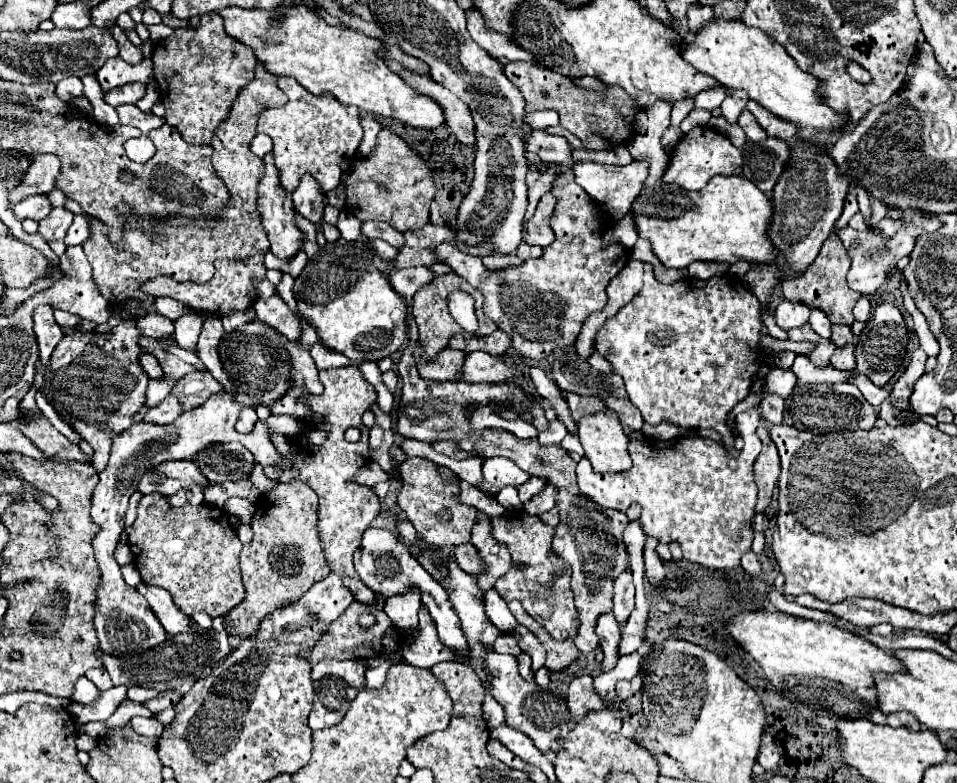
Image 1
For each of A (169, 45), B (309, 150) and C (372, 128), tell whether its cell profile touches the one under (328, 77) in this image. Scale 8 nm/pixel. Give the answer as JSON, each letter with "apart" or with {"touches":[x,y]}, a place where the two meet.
{"A":{"touches":[237,39]},"B":{"touches":[313,93]},"C":{"touches":[371,114]}}

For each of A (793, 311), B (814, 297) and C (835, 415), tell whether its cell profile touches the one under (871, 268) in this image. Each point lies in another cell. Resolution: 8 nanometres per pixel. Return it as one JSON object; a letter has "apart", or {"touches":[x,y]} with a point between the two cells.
{"A":"apart","B":{"touches":[850,264]},"C":"apart"}

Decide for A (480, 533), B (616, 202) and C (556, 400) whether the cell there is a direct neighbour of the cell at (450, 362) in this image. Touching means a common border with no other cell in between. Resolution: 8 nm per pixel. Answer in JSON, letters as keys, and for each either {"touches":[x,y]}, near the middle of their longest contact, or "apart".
{"A":"apart","B":"apart","C":"apart"}

